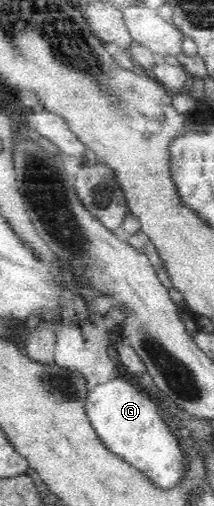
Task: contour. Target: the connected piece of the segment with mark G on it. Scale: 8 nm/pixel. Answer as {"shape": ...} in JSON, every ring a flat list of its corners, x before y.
{"shape":[[118,376,87,393,85,409,104,446,124,459,154,485,175,488,186,474,184,453,162,419,160,406,143,389,125,376]]}

